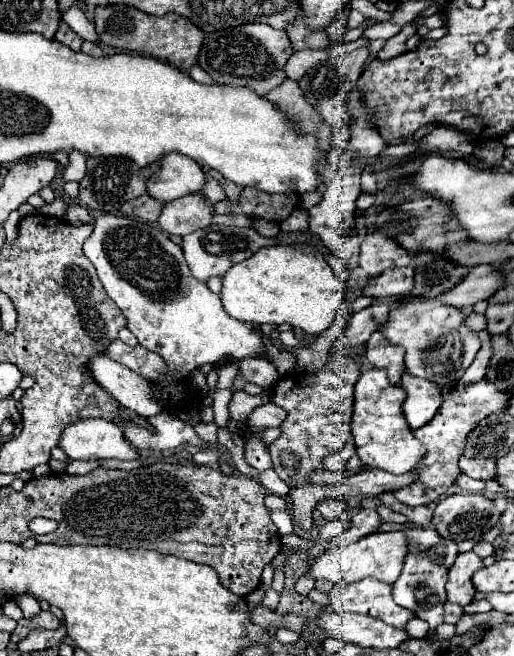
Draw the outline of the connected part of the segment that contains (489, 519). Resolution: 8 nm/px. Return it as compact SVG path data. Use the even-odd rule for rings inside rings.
M452 494L436 504L432 522L442 538L472 540L498 522L498 510L482 494Z

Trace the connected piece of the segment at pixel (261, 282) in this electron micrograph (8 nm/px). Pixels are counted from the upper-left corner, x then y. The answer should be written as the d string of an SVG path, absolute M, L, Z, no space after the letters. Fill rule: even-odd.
M282 244L258 250L244 262L232 266L222 278L220 298L224 310L240 322L292 324L308 334L320 334L332 324L344 302L344 286L314 246Z

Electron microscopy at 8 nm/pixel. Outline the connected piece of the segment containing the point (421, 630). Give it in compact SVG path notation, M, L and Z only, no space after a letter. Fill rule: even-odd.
M412 618L412 620L404 626L404 630L408 632L410 638L424 638L424 636L428 634L428 624L426 624L424 620L420 620L420 618Z

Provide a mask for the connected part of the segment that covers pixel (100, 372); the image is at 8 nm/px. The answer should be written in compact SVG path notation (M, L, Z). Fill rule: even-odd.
M104 354L88 362L88 374L94 378L96 384L108 390L112 398L116 398L122 406L130 408L138 416L150 418L162 412L160 406L152 402L152 390L148 390L144 382L140 382L140 376L132 374L132 370L128 370L126 366L104 358Z

